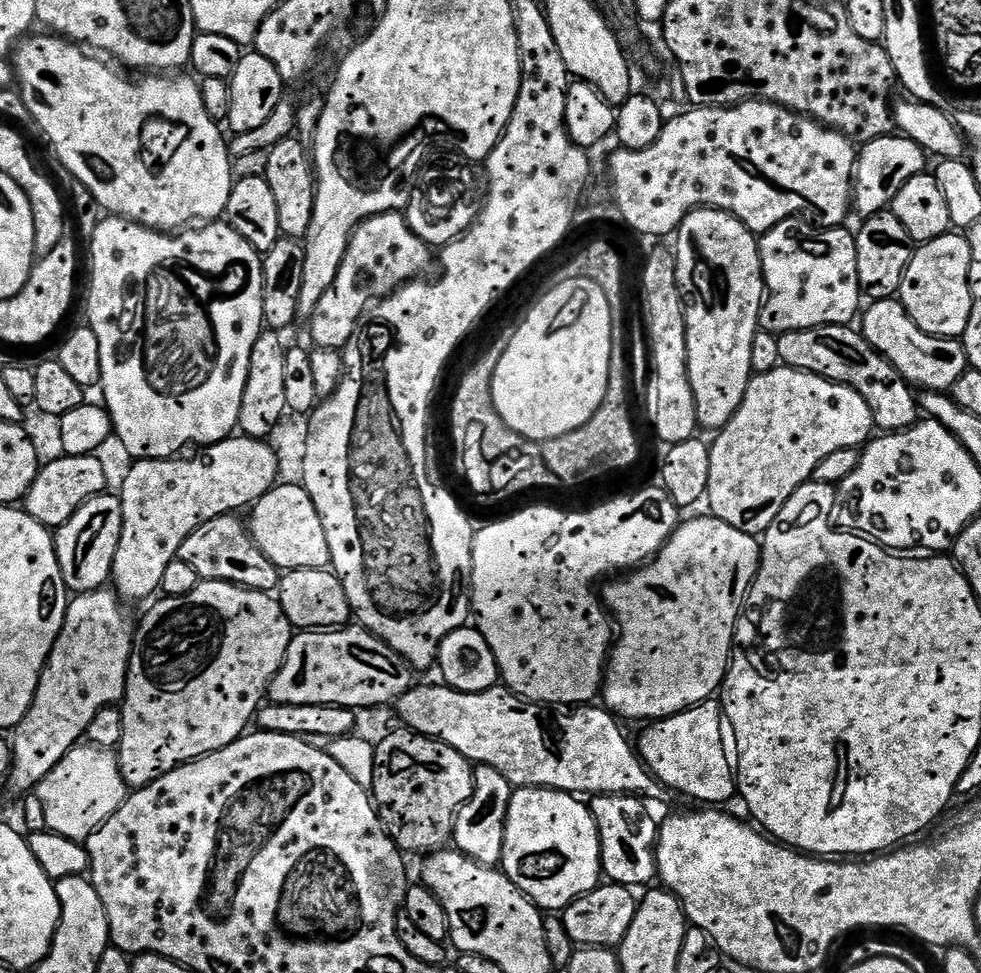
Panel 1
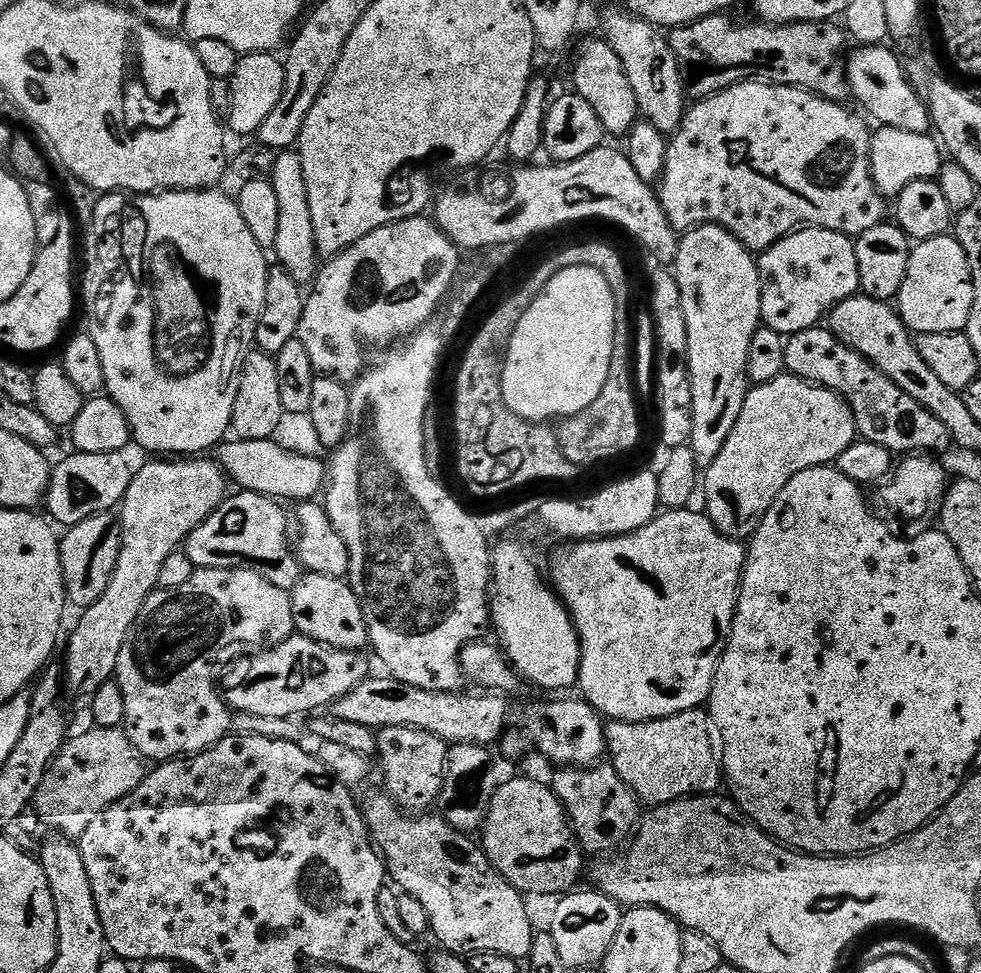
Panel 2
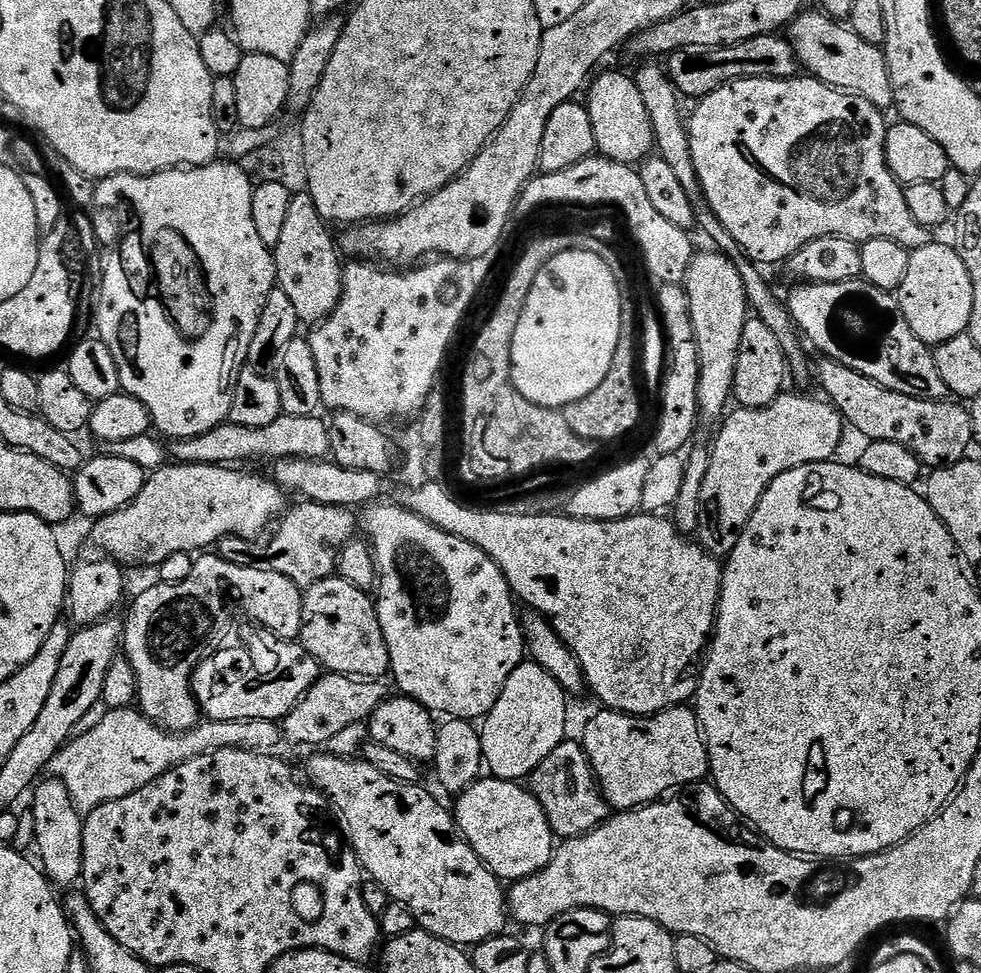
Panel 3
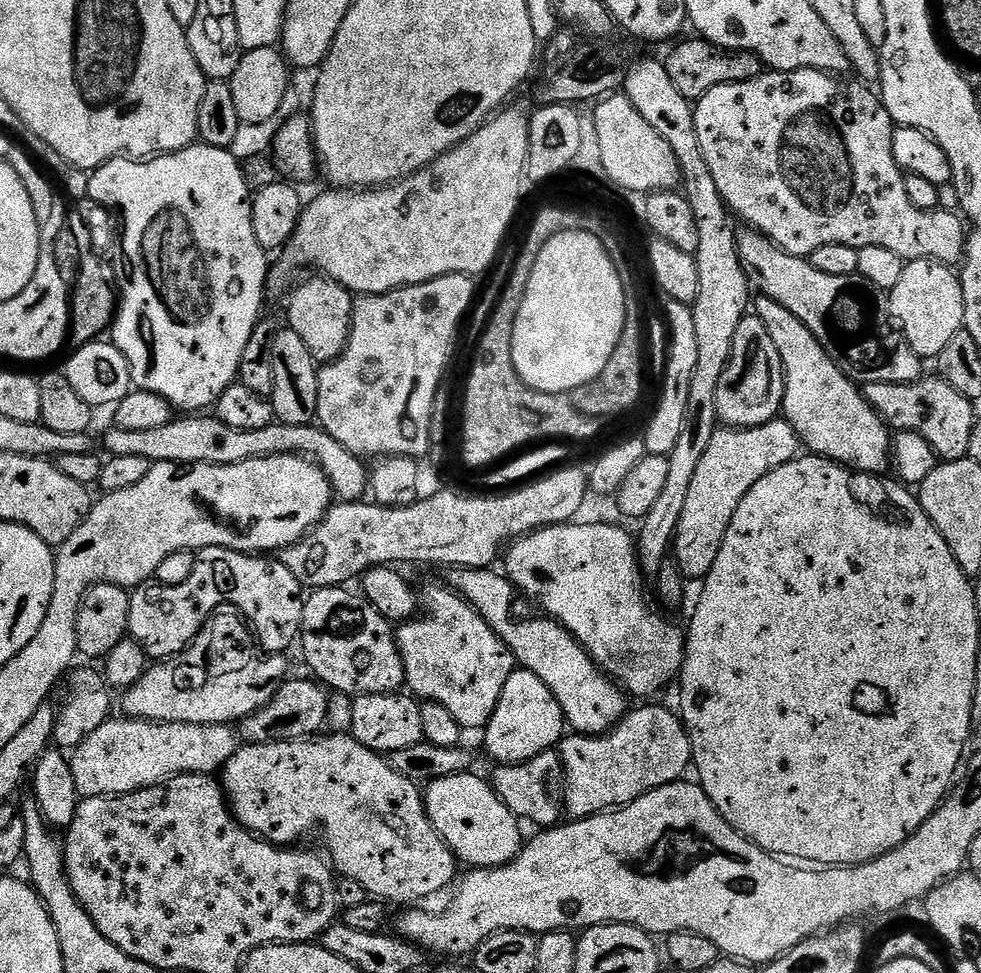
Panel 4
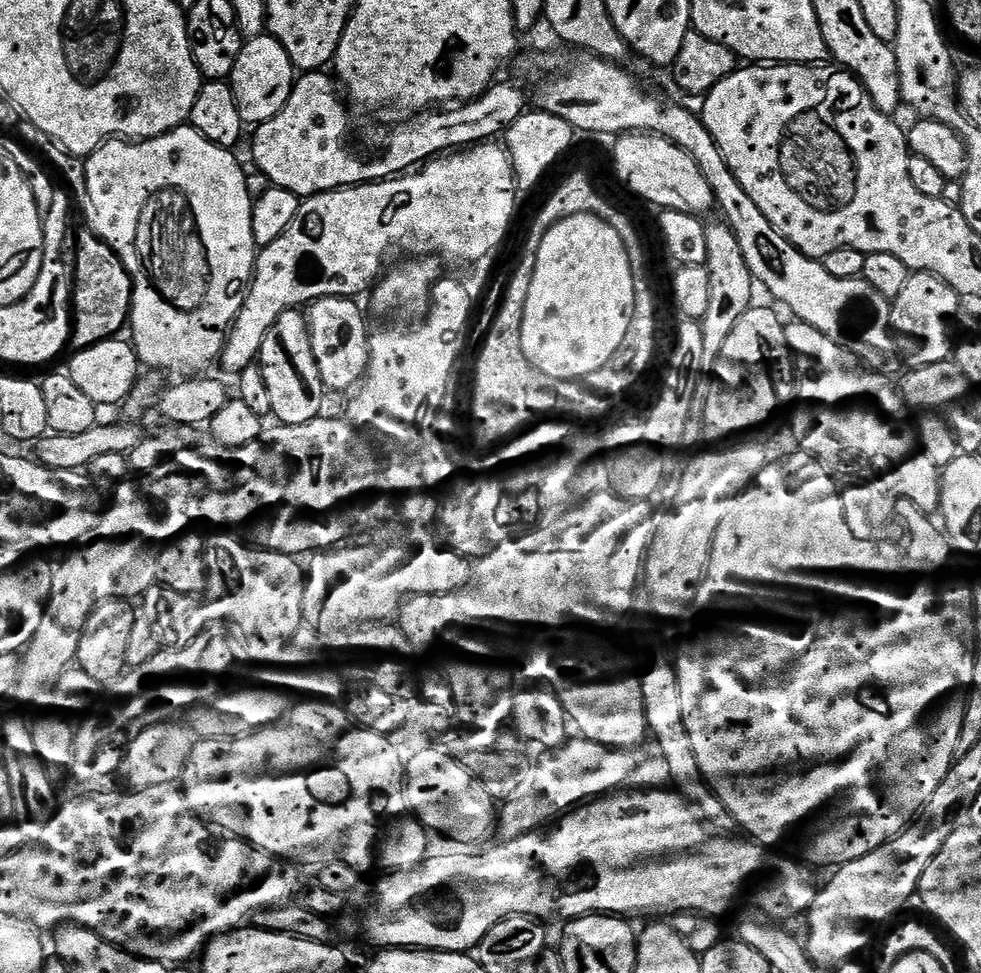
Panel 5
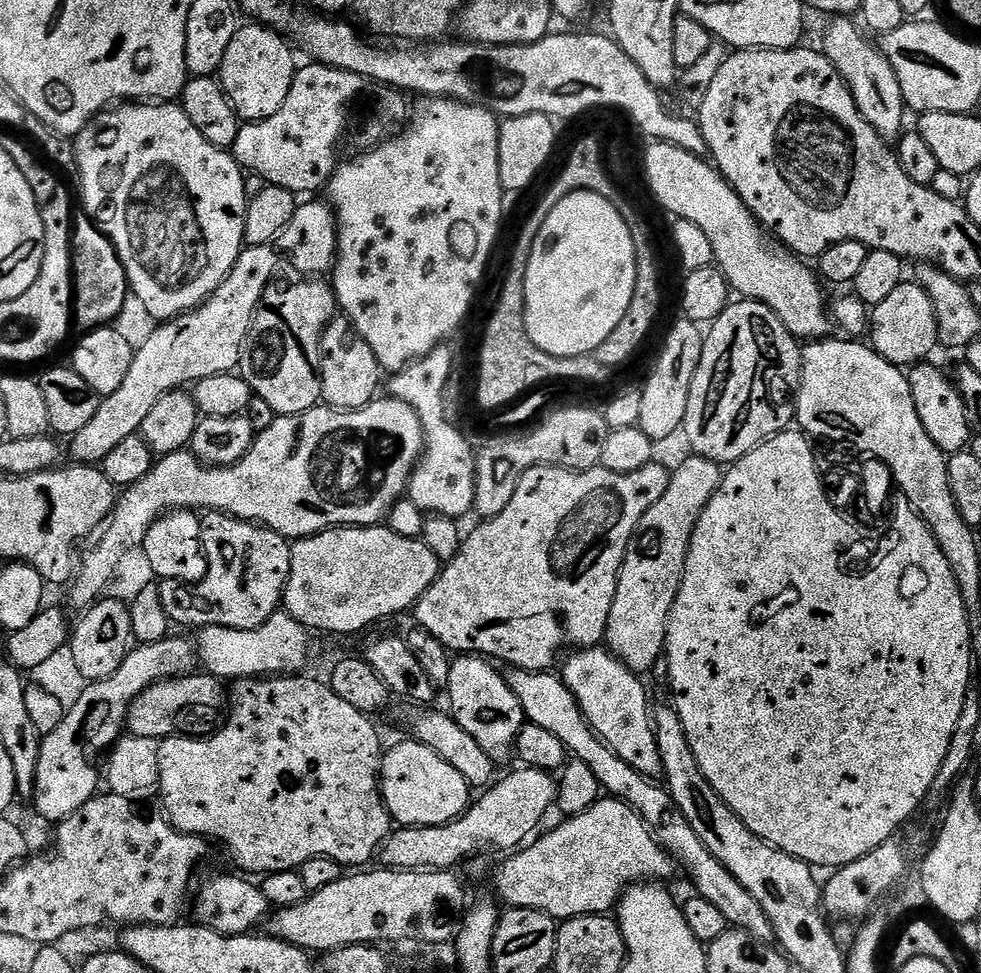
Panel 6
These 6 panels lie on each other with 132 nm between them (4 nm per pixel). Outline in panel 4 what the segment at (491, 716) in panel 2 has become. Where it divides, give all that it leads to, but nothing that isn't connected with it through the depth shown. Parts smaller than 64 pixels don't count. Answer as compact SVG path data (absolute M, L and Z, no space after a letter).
M289 679L276 691L276 697L266 707L239 721L238 732L245 741L253 745L291 742L315 737L315 732L325 731L327 725L327 710L329 689L315 679Z

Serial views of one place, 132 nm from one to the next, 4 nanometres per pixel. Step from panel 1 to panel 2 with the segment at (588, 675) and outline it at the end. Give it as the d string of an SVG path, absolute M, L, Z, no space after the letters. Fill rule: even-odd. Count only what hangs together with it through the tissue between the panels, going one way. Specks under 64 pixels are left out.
M642 474L630 482L624 482L596 499L586 500L583 504L548 504L543 512L538 514L538 520L545 524L556 536L561 536L561 541L575 542L577 540L598 540L602 536L625 536L627 532L638 530L646 526L661 511L658 498L658 478L652 478L650 474ZM508 540L505 544L495 545L494 551L492 553L492 587L490 589L490 624L500 637L498 637L498 643L501 648L504 649L504 655L507 656L509 662L511 662L513 668L516 669L517 673L521 677L524 676L532 684L537 684L540 688L545 688L548 692L556 692L552 694L560 694L563 688L572 688L577 687L578 681L580 679L580 639L576 633L576 627L574 622L570 618L568 613L568 608L562 601L560 601L559 596L556 595L555 588L552 587L551 583L546 579L545 573L544 576L540 573L540 568L535 560L532 557L532 552L524 544L519 544L516 540Z

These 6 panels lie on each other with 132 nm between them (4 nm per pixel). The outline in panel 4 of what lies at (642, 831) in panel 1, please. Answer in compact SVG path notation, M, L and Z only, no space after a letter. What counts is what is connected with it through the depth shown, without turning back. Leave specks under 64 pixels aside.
M549 750L538 754L532 760L522 764L509 764L497 767L494 787L496 793L504 800L504 805L521 821L529 820L532 824L540 824L541 829L550 828L561 823L565 815L564 782L566 764L560 759L560 753Z

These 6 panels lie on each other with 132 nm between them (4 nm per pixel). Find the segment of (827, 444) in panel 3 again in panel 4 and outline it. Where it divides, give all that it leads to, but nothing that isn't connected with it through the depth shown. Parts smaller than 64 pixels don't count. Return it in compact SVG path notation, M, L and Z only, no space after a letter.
M783 418L753 428L724 426L714 438L710 438L710 446L706 454L702 454L702 462L698 462L694 482L690 482L690 494L686 498L686 507L682 509L674 541L674 556L685 577L708 575L742 498L754 482L766 478L770 470L795 460L801 448L802 441L795 428Z

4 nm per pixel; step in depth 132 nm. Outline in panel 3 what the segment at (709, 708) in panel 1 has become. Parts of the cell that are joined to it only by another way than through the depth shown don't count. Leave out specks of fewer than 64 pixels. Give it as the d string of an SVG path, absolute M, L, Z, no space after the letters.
M688 706L667 708L655 712L652 716L627 716L625 712L600 710L600 713L585 726L582 743L592 773L596 776L596 782L608 801L609 809L612 810L631 810L641 808L643 804L657 803L677 790L701 783L710 772L704 734L700 730L695 711Z

